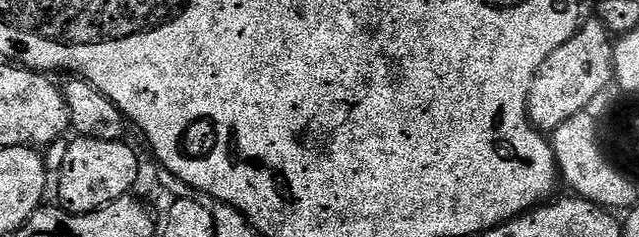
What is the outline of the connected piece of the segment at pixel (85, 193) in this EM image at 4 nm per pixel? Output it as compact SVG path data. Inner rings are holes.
M77 136L65 148L61 173L56 173L55 188L60 207L66 212L94 212L119 198L130 195L137 184L141 164L137 152L125 140L103 142L103 138Z

